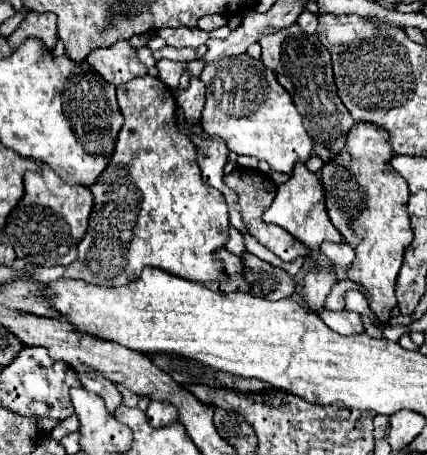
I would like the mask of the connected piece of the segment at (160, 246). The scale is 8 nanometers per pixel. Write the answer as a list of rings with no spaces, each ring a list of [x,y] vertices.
[[[146,75],[119,86],[117,100],[125,124],[119,132],[113,160],[99,182],[91,186],[97,206],[93,206],[89,230],[77,248],[79,258],[71,266],[33,268],[31,276],[39,282],[77,278],[97,286],[125,286],[137,280],[145,266],[153,266],[191,282],[227,282],[223,260],[213,256],[215,250],[221,250],[229,240],[227,202],[219,190],[203,184],[197,166],[197,148],[187,136],[177,132],[177,120],[173,118],[177,104],[175,98],[171,98],[171,90],[158,77]]]

